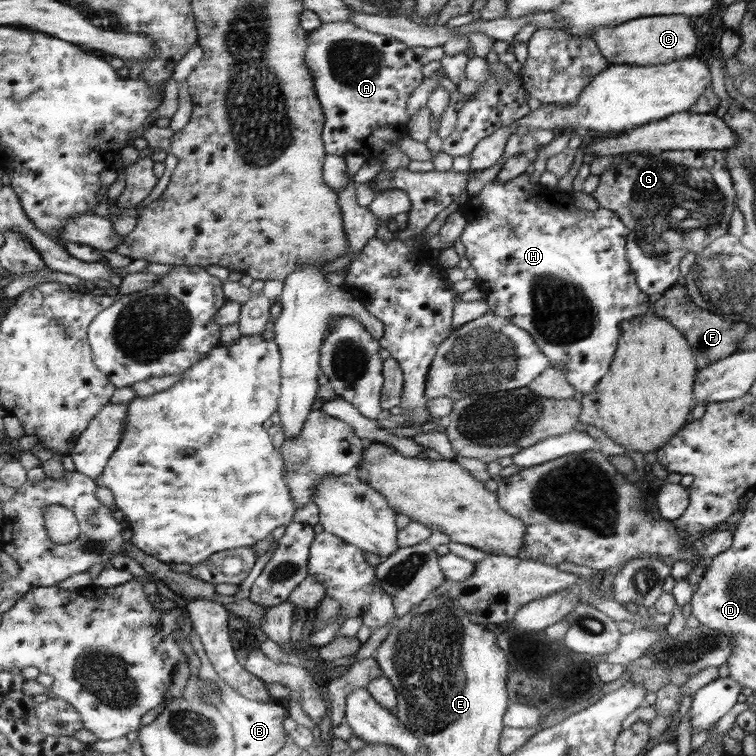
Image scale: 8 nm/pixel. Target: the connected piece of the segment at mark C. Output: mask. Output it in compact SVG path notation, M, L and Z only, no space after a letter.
M686 15L645 16L616 26L596 27L591 32L591 39L597 43L602 56L614 64L652 66L668 64L691 57L698 48L696 30Z

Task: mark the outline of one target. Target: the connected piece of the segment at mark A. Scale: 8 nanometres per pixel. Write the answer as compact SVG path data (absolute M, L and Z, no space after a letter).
M342 21L322 23L320 28L309 33L306 62L313 73L317 97L324 111L322 142L326 155L344 156L346 152L356 152L366 161L382 161L382 171L408 168L412 159L396 146L396 141L407 136L411 117L407 111L408 98L424 80L418 55L396 37L373 33L350 21Z

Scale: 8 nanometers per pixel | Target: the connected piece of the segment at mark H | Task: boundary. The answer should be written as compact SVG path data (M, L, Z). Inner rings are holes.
M527 173L506 183L500 183L496 179L484 186L478 195L466 197L464 206L460 208L466 220L460 238L462 244L466 247L465 256L472 264L471 266L474 270L476 270L476 276L478 276L476 286L485 293L484 297L489 306L489 312L506 317L513 321L514 324L526 329L526 332L534 336L537 344L541 347L541 351L549 357L551 366L566 375L568 382L574 386L576 392L588 395L609 371L621 335L620 324L622 324L622 321L630 321L635 316L646 314L648 312L649 300L653 300L653 297L642 292L636 284L634 272L630 269L626 254L626 241L629 230L617 213L606 208L598 208L596 211L578 210L578 208L560 208L560 206L554 206L552 194L560 194L560 191L546 190L546 186L532 182L528 178Z

